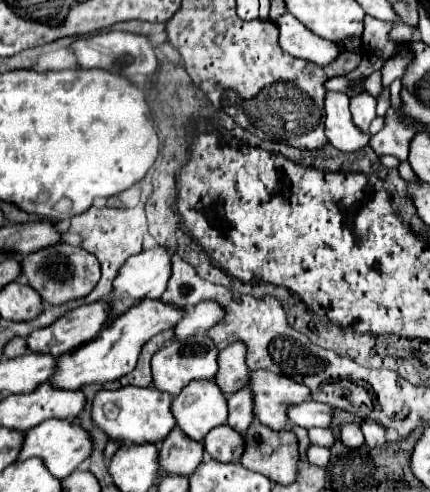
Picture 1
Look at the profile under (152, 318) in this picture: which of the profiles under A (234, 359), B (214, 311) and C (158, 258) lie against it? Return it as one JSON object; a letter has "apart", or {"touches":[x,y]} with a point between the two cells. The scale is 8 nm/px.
{"A":"apart","B":{"touches":[180,320]},"C":{"touches":[139,302]}}

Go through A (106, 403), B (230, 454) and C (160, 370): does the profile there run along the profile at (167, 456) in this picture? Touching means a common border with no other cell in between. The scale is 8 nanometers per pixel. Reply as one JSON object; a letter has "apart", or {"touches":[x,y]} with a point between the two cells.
{"A":{"touches":[167,435]},"B":{"touches":[204,449]},"C":"apart"}

